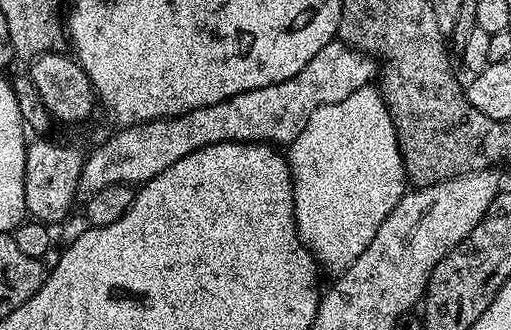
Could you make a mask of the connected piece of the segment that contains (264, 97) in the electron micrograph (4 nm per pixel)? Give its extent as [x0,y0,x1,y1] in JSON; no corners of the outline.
[78,40,376,199]

